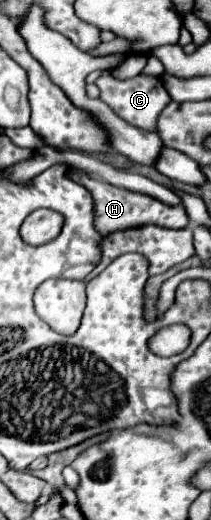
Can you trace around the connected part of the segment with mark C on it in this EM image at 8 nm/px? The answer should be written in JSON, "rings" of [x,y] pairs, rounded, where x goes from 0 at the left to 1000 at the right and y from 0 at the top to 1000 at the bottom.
{"rings":[[[493,144],[455,156],[464,171],[474,171],[474,190],[578,229],[597,229],[616,240],[692,248],[692,252],[730,252],[739,244],[739,229],[768,213],[768,206],[787,206],[787,198],[806,198],[806,183],[787,179],[768,156],[749,148],[635,148],[635,152],[597,152],[597,156],[559,156],[521,144]]]}

